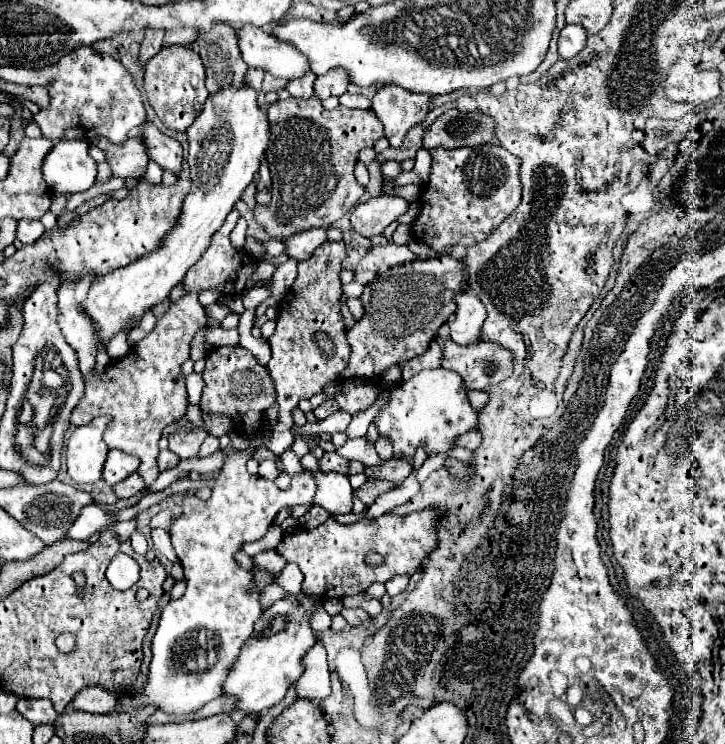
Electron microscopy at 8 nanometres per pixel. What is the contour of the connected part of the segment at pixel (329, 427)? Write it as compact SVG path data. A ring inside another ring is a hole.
M338 410L336 414L318 422L318 428L320 428L320 432L334 434L334 432L344 432L348 428L348 424L350 424L350 414L344 412L344 410Z

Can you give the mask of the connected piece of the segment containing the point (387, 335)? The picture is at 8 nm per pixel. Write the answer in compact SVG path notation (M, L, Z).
M436 256L428 260L414 260L402 266L394 266L388 272L382 272L372 284L366 286L362 294L364 304L364 316L360 322L356 322L346 334L352 348L350 354L350 366L340 374L340 378L372 378L378 380L386 368L392 364L404 364L406 360L420 356L426 352L428 344L436 338L438 328L448 322L448 318L456 312L454 296L458 292L466 290L466 264L452 256Z

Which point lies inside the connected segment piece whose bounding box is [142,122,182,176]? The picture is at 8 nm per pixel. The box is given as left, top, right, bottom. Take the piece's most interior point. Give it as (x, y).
(165, 151)

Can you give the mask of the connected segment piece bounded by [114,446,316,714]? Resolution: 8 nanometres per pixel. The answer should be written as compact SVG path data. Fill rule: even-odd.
M228 446L224 452L228 454L228 460L216 478L216 486L212 488L210 500L206 502L198 500L194 494L186 496L182 514L174 520L170 528L172 546L184 566L184 578L188 586L182 598L168 602L162 610L160 624L152 640L152 662L146 688L142 696L136 694L132 698L122 698L114 708L114 712L118 712L120 706L134 708L146 702L146 704L156 704L164 712L186 714L202 708L206 702L222 694L222 680L226 680L226 672L230 672L230 668L236 664L242 644L250 638L256 620L262 616L262 604L260 604L262 592L254 586L254 574L250 570L244 570L234 560L234 554L242 548L242 544L260 540L282 506L312 504L316 482L310 472L304 470L302 474L292 478L292 486L288 490L280 490L274 482L264 480L262 476L252 476L246 470L246 460L250 458L248 450L236 450Z

